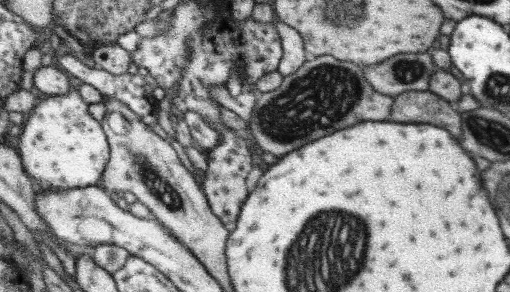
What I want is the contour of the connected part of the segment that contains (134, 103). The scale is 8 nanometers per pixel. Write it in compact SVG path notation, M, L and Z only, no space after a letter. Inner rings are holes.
M61 53L59 54L59 63L61 64L63 70L65 72L69 72L72 76L76 76L83 83L90 84L95 89L97 89L100 94L107 98L116 98L121 102L124 102L135 114L140 115L144 121L158 129L157 122L159 122L159 109L158 109L158 95L150 96L147 92L147 82L145 82L145 78L141 74L129 74L125 73L122 75L113 74L112 72L99 69L97 66L90 68L87 64L83 64L81 60L77 60L75 56L70 54Z

